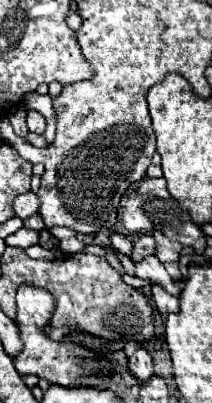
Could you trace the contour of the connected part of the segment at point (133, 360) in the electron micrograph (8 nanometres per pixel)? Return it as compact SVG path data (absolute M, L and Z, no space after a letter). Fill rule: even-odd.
M128 340L128 342L124 344L124 352L126 352L126 356L128 356L130 372L132 372L138 380L146 382L146 380L154 374L154 370L152 370L152 358L150 358L148 350L146 350L142 344L138 344L136 340L134 340L134 342Z

